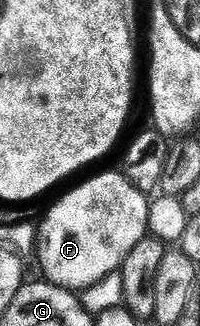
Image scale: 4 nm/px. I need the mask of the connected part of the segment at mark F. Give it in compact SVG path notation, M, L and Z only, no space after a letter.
M119 171L104 172L101 174L101 176L92 176L89 178L88 181L85 182L85 184L80 184L77 186L77 188L70 189L69 192L66 193L65 196L62 197L61 200L58 201L57 204L54 205L53 208L50 209L49 212L45 214L44 221L41 222L40 228L39 228L39 224L38 224L38 231L35 233L35 236L34 236L34 257L36 256L37 262L40 263L41 270L44 271L43 279L45 281L47 281L47 283L49 283L49 284L57 284L59 288L67 288L69 290L87 290L87 289L94 287L94 285L96 283L98 283L99 280L105 280L106 277L111 276L116 273L119 273L120 266L121 266L121 264L123 264L124 259L126 258L126 254L130 254L130 250L134 250L134 246L138 246L138 242L142 242L144 240L144 237L149 235L149 231L148 231L148 206L149 206L149 203L150 203L149 197L147 195L145 195L145 193L139 192L139 190L136 189L136 187L134 185L132 185L132 183L129 182L128 179L125 176L123 176Z

